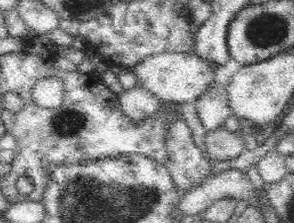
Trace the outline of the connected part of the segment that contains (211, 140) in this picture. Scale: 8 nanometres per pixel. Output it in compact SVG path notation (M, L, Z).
M224 127L206 133L204 142L205 149L213 161L233 161L246 150L243 138L227 131Z

